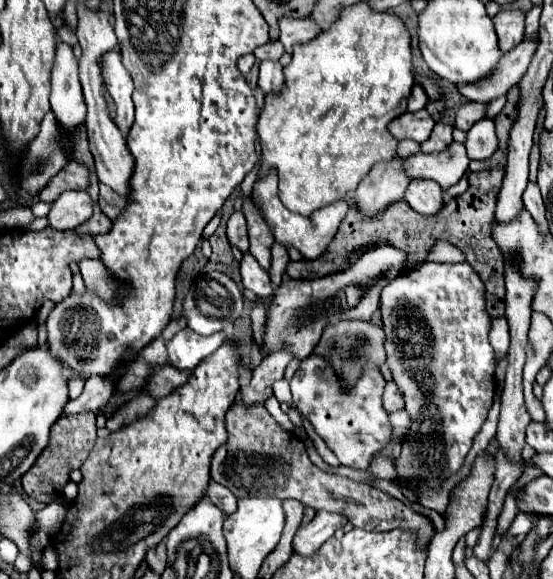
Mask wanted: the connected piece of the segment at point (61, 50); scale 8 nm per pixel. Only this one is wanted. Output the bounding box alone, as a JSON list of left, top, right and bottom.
[52,43,86,129]

